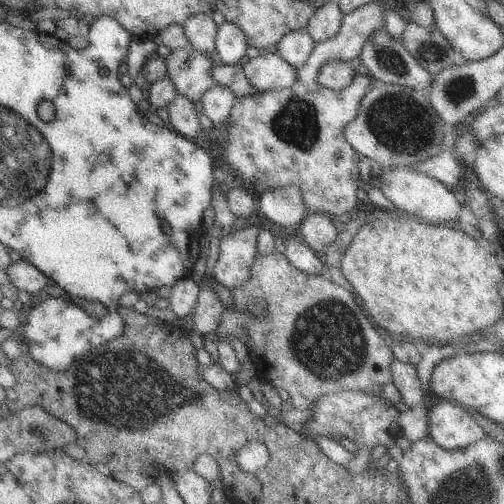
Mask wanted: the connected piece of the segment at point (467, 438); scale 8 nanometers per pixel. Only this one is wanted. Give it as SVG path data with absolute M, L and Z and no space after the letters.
M446 400L431 402L428 424L434 442L448 450L462 450L486 437L467 408Z

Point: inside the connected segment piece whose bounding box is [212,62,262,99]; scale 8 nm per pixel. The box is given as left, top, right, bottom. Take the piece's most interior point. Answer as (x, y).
(232, 76)

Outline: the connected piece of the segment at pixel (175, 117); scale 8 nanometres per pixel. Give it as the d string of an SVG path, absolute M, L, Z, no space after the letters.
M177 93L167 106L167 110L172 128L187 139L195 141L202 128L198 121L200 112L196 110L194 101L183 94Z

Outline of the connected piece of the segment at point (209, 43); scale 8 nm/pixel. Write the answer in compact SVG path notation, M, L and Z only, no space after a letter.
M209 13L193 14L186 20L183 27L189 42L199 51L206 51L209 54L214 52L219 27L216 26Z

